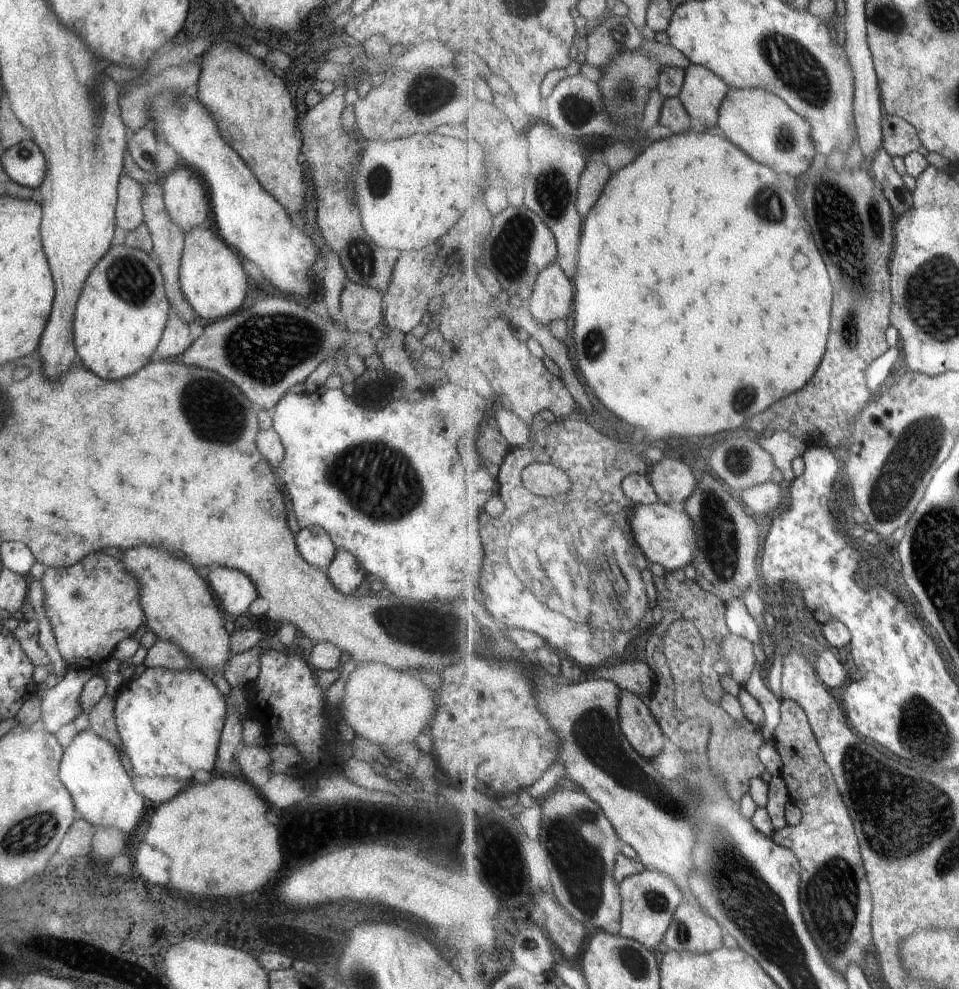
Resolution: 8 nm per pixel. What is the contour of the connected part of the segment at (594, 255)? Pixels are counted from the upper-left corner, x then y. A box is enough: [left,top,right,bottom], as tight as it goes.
[572,130,834,445]

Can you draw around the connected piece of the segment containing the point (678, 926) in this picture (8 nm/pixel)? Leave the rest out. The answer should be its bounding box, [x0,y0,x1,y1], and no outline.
[664,902,725,953]

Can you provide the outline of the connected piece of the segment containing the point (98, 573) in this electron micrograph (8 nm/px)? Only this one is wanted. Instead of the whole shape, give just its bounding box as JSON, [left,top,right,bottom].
[39,552,144,669]

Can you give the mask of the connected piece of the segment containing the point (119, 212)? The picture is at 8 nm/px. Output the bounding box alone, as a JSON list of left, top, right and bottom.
[114,174,143,231]

